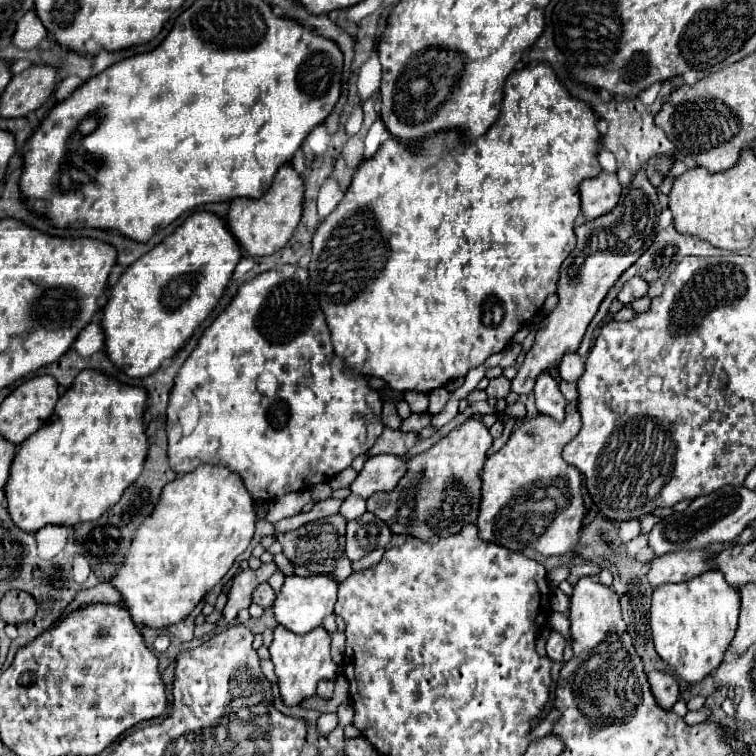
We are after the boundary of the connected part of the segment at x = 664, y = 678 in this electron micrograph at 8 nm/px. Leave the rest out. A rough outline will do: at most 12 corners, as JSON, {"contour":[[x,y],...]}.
{"contour":[[652,671],[648,683],[658,707],[678,701],[678,681]]}

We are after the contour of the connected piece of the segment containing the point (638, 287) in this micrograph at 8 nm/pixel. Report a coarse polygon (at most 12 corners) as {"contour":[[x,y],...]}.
{"contour":[[636,275],[624,283],[618,301],[644,297],[648,283]]}

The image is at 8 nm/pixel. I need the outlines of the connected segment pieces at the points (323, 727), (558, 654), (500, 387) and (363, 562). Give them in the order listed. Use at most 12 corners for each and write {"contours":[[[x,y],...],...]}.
{"contours":[[[336,713],[320,715],[316,723],[322,737],[338,725]],[[550,633],[546,653],[552,661],[564,663],[566,641]],[[496,377],[486,387],[488,397],[506,399],[510,381]],[[374,549],[374,553],[354,561],[354,569],[372,567],[382,559],[386,549]]]}

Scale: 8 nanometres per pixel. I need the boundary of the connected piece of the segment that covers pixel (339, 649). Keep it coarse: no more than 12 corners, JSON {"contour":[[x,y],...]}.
{"contour":[[344,632],[331,634],[331,656],[335,664],[344,660]]}

